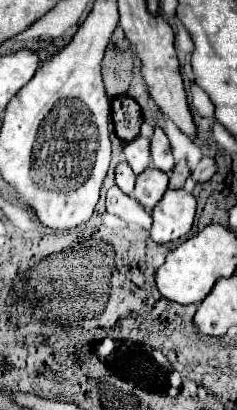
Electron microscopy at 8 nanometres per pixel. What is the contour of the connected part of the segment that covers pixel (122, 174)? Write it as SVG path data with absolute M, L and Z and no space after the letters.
M119 163L119 165L117 165L115 181L117 181L117 187L119 187L123 193L127 193L127 195L133 193L135 179L137 179L137 175L135 175L133 169L129 167L129 163Z

